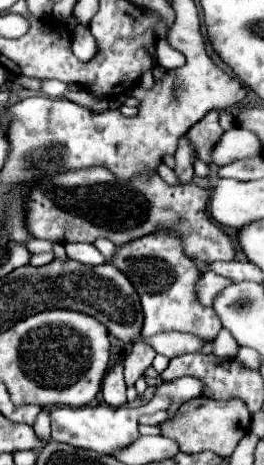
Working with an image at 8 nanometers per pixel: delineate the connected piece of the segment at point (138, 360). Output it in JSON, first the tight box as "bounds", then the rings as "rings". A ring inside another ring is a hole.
{"bounds":[125,345,155,385],"rings":[[[133,345],[131,353],[125,357],[125,383],[133,385],[143,373],[145,369],[153,363],[155,353],[153,349],[149,349],[147,345]]]}

